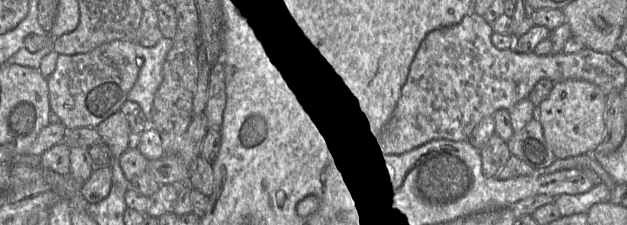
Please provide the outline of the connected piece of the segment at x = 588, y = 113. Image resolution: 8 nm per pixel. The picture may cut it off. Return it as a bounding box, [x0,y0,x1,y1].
[536,80,607,159]

